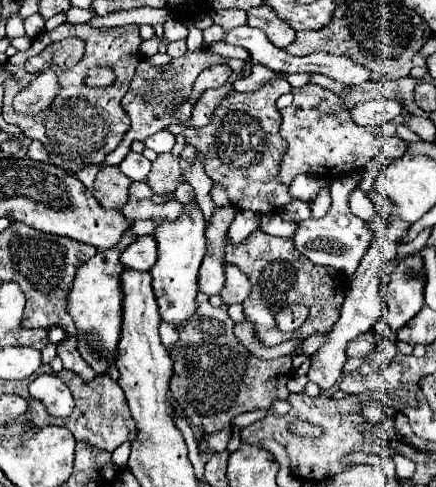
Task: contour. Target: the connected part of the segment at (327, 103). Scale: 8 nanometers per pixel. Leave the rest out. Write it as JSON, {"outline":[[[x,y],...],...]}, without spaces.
{"outline":[[[319,84],[293,88],[291,94],[295,96],[293,104],[281,110],[281,136],[287,140],[289,148],[281,162],[279,182],[289,186],[297,174],[329,176],[329,180],[333,180],[343,172],[361,170],[379,154],[379,140],[373,136],[371,128],[357,126],[337,94]]]}

